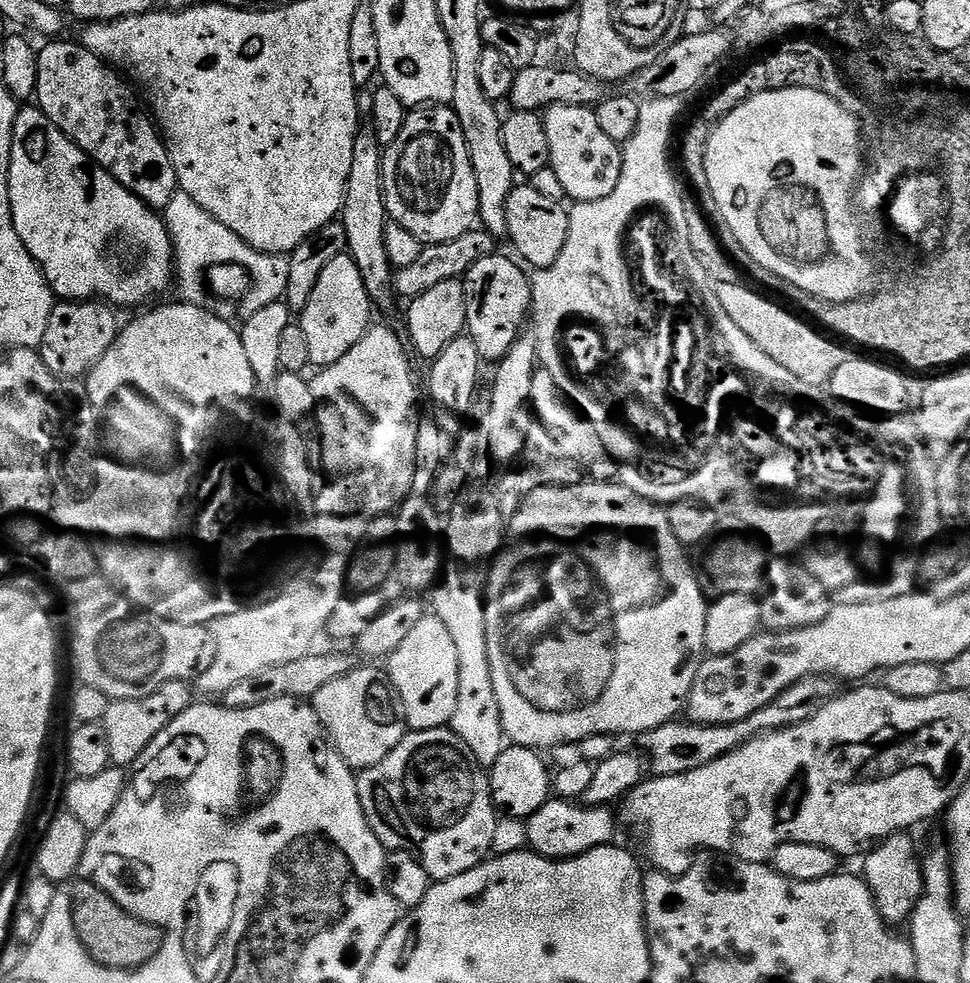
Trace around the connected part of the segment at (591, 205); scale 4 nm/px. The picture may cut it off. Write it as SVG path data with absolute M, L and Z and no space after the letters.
M655 96L645 99L639 108L638 130L623 145L621 156L622 174L619 184L614 186L606 198L598 198L598 202L576 202L571 205L568 213L570 230L566 234L566 246L562 246L562 254L549 268L539 268L533 271L532 281L532 321L533 335L536 338L537 361L541 367L550 370L554 378L561 382L567 381L568 368L560 348L560 330L564 320L572 316L589 316L598 323L607 325L613 318L626 318L632 312L632 294L628 286L628 278L620 260L620 240L627 235L632 221L639 215L638 210L659 208L661 211L674 216L676 224L662 224L657 227L657 251L662 254L684 254L690 247L689 226L686 217L685 195L674 178L668 150L672 140L674 126L682 112L683 99L679 96Z

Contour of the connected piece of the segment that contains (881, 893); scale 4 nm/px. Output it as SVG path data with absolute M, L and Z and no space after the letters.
M898 832L894 836L888 836L885 840L879 841L872 851L863 857L864 872L862 878L868 883L868 888L872 891L872 897L876 899L878 912L890 926L896 924L907 925L911 921L914 910L924 893L924 870L922 867L921 853L916 853L916 844L911 840L908 832Z

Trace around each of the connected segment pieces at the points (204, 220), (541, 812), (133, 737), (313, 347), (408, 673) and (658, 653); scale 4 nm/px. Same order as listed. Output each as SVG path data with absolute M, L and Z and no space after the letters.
M177 191L174 198L162 209L164 225L168 228L168 233L172 239L172 254L174 257L174 292L177 292L179 299L185 304L205 303L204 299L209 299L210 293L206 287L206 273L215 264L225 264L234 262L242 266L250 274L252 288L238 302L241 317L244 320L254 318L258 310L263 310L266 306L279 304L286 294L286 285L290 282L290 262L287 255L266 254L259 252L246 243L234 230L222 226L214 214L202 210L190 194Z
M550 798L538 811L528 817L528 848L539 856L548 856L551 860L570 860L573 856L581 856L595 848L611 845L616 836L616 816L611 807L590 808L580 802Z
M179 680L158 686L158 690L154 690L154 694L146 694L146 698L111 701L102 723L106 730L106 742L110 746L112 764L121 770L127 769L127 764L135 765L143 757L146 746L150 746L150 742L154 742L154 738L158 738L158 734L162 734L162 730L166 730L166 726L178 718L178 714L194 703L192 692L194 688L189 681Z
M347 254L333 258L318 277L318 286L314 286L314 294L310 294L310 302L306 302L306 310L298 316L311 363L317 364L315 367L320 370L331 369L338 358L343 358L352 347L358 346L373 323L372 311L374 305L362 282L362 270L358 270L354 258Z
M425 614L410 630L410 634L399 644L398 650L386 658L386 671L392 680L394 690L402 698L404 721L413 732L434 730L449 727L454 718L454 709L458 707L458 650L454 647L454 638L450 638L450 630L434 614Z
M581 482L565 488L539 488L527 493L523 497L524 505L516 512L516 517L510 520L506 528L506 543L501 547L488 574L488 586L484 601L484 613L486 614L486 650L490 650L490 674L494 678L494 694L498 694L498 710L502 710L502 726L505 737L512 744L521 744L523 748L560 748L563 744L579 745L582 738L590 738L594 734L606 734L623 738L623 736L639 737L641 732L649 732L666 722L677 719L682 709L688 703L688 695L694 686L694 678L698 674L700 665L706 659L706 614L708 613L709 601L704 595L700 585L700 577L697 569L688 561L689 553L683 544L674 538L674 529L670 527L670 518L667 511L661 505L652 503L651 500L643 500L638 494L634 494L629 488L625 488L619 482Z

